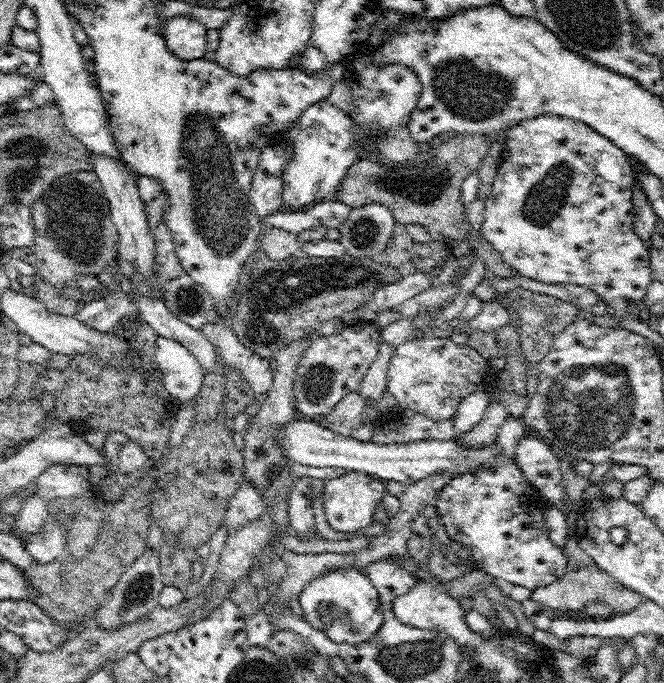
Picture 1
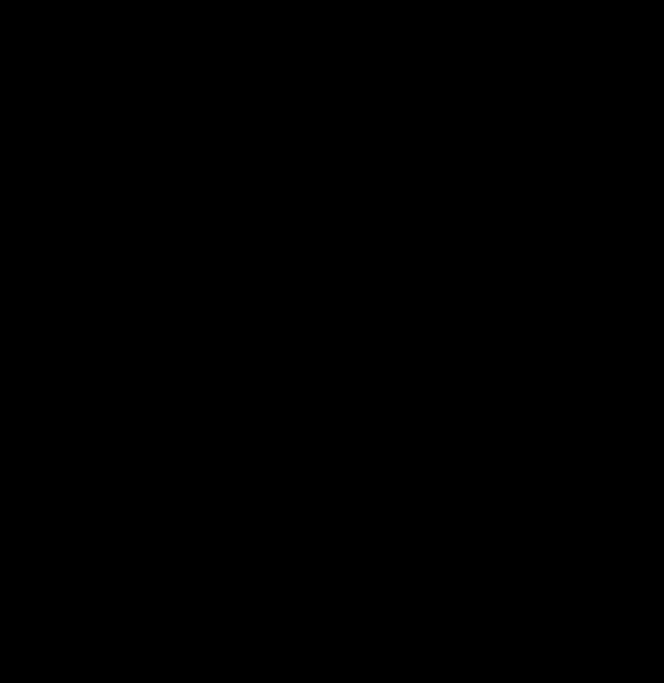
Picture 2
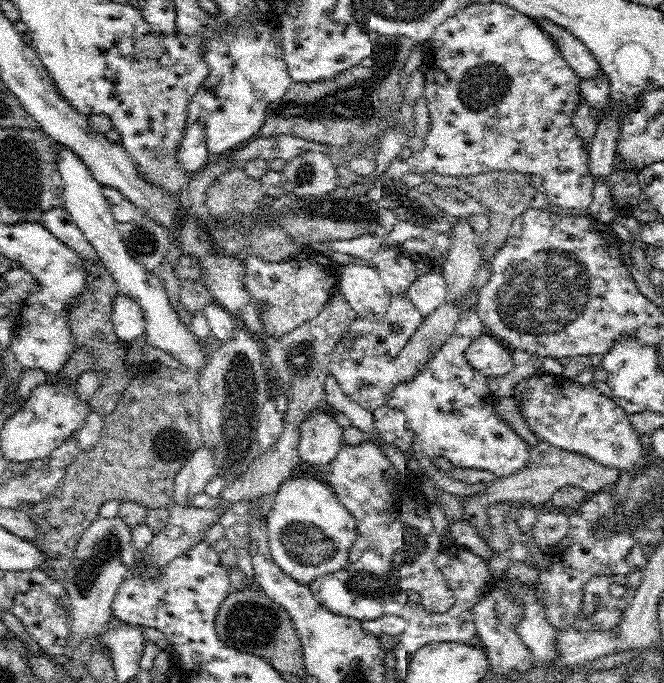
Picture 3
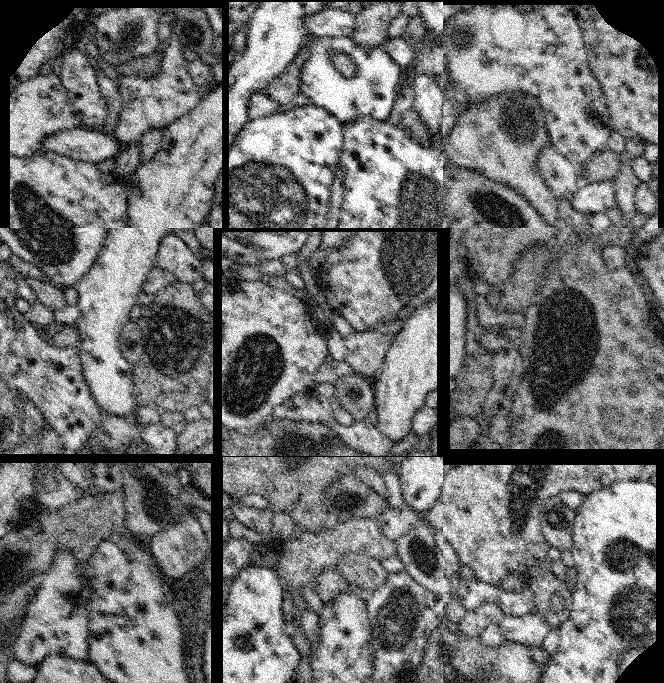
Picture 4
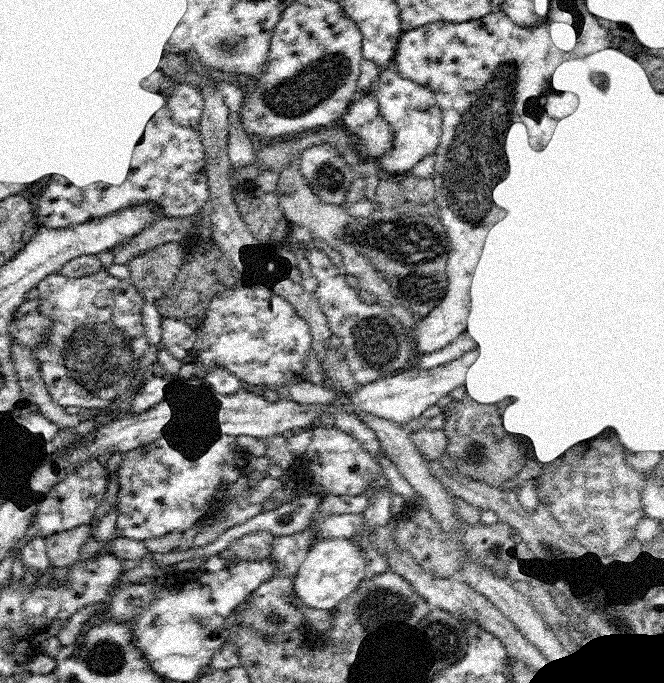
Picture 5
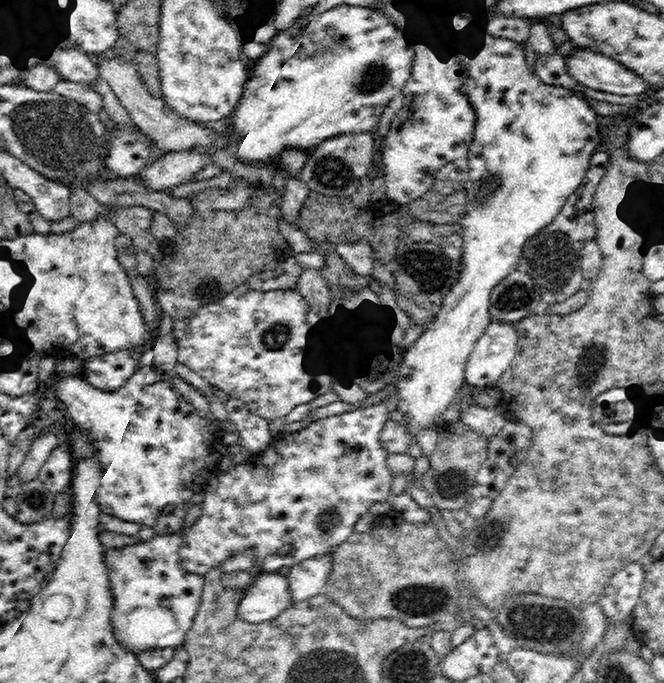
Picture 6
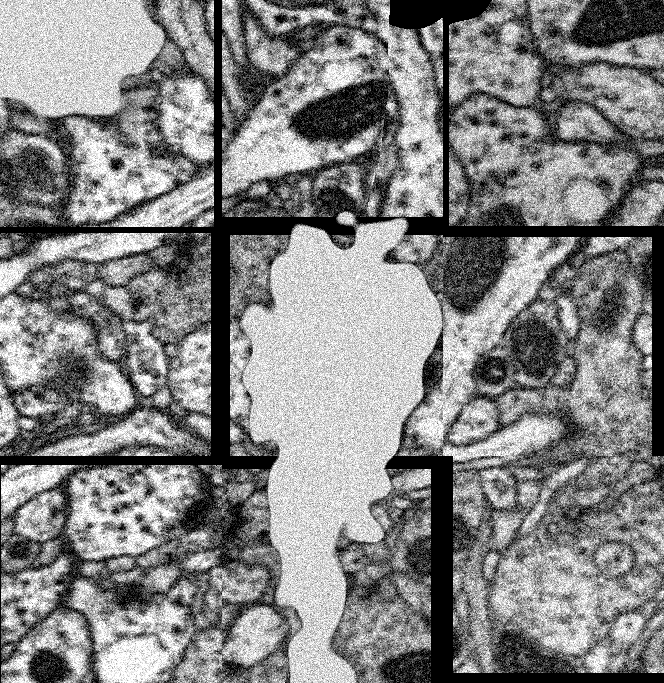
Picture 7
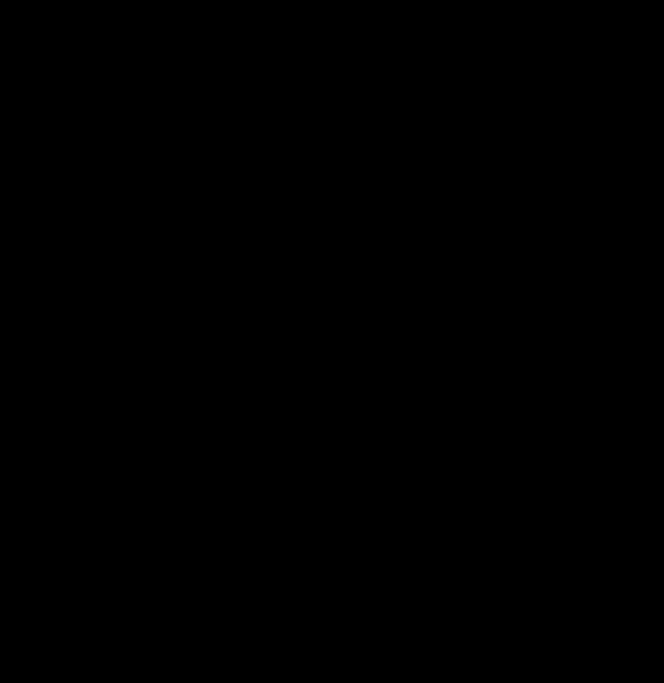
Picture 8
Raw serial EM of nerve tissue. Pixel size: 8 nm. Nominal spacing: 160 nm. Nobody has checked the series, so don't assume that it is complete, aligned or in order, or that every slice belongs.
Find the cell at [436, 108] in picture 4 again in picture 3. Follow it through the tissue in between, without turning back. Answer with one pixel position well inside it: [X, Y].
[310, 534]

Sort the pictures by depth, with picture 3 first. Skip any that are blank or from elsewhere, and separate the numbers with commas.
3, 1, 5, 7, 6, 4

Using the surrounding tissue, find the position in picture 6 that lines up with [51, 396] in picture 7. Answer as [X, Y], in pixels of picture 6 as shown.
[79, 346]

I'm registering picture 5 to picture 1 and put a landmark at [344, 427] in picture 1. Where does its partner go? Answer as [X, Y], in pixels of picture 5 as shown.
[346, 382]

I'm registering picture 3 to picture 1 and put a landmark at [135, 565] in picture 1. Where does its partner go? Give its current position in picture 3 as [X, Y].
[107, 516]

